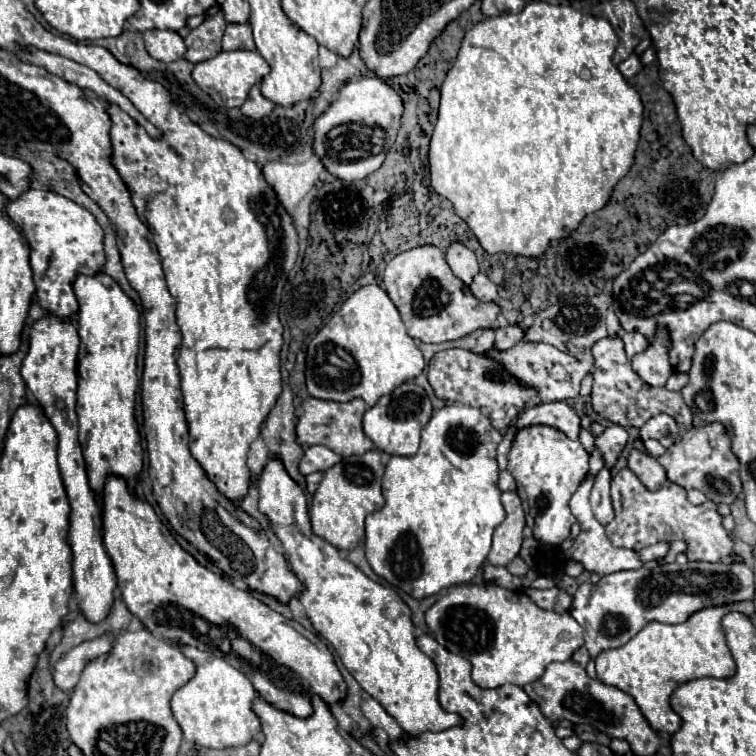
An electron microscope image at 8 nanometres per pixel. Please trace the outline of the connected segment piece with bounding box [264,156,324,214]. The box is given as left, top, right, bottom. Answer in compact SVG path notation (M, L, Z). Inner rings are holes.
M312 156L304 164L284 164L284 162L268 162L264 166L264 176L268 184L276 190L284 208L292 214L296 204L312 190L318 180L318 174L324 170L320 160Z

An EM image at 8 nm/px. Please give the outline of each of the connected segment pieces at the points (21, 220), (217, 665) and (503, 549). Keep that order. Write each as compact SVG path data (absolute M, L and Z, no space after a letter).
M30 188L16 200L8 200L6 212L28 240L38 304L50 314L72 320L78 312L78 302L72 290L76 274L96 274L106 262L102 246L104 232L100 224L86 208L60 196L54 190Z
M180 646L180 650L196 664L196 676L172 696L172 714L184 738L204 748L246 746L260 732L260 720L252 712L256 690L250 680L234 666L208 652L192 646Z
M502 492L502 504L506 508L506 520L494 530L488 564L506 566L518 554L524 530L524 508L516 492Z

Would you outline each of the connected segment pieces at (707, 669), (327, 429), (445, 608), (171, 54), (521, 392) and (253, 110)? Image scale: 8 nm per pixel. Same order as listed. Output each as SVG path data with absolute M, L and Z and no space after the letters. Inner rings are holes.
M738 602L732 606L704 608L692 614L684 624L676 626L650 622L622 648L598 654L596 658L598 680L630 694L654 730L662 734L668 732L674 734L682 724L682 718L670 708L670 694L674 692L674 688L688 680L704 676L730 678L736 672L736 664L730 654L730 648L726 646L722 630L722 618L728 612L742 612L746 616L754 616L754 604Z
M306 398L302 402L302 408L304 408L304 412L296 424L296 442L300 446L322 444L340 456L364 454L374 448L374 442L362 432L362 416L366 412L366 402L362 398L354 398L346 404L318 400L318 398Z
M460 584L452 586L428 612L426 624L438 644L444 644L452 654L464 656L472 662L472 680L480 688L498 688L502 684L524 686L538 680L546 666L552 662L564 662L584 644L584 628L572 618L570 612L554 612L538 608L524 590L506 590L496 584Z
M146 30L144 42L148 54L160 62L174 62L186 52L184 38L174 30Z
M462 348L434 354L428 364L428 382L438 398L478 408L484 416L490 418L492 426L496 426L498 430L510 426L522 412L524 404L532 396L536 396L536 390L524 390L524 386L520 386L516 378L508 378L508 374L504 374L504 368L498 362L492 362L484 354L474 354Z
M260 84L252 86L246 102L242 104L242 114L246 114L248 118L264 118L264 114L270 114L274 108L274 104L262 96L260 92Z

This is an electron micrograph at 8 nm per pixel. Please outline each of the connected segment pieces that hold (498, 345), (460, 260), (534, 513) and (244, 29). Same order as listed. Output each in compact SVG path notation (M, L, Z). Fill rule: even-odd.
M508 324L508 326L504 326L504 328L498 328L498 330L496 330L494 348L500 350L500 352L502 352L502 350L508 350L508 348L512 348L516 342L520 342L522 336L524 336L524 330L518 328L518 326L514 326L514 324Z
M452 242L446 250L446 262L452 268L452 272L464 282L470 284L472 278L478 274L478 262L472 250L468 250L460 242Z
M528 426L522 428L510 448L510 456L508 456L508 472L514 476L514 480L520 484L520 488L524 488L526 494L526 524L532 528L534 538L540 544L546 546L558 546L562 544L568 536L570 536L570 526L576 522L576 518L570 512L570 498L576 492L576 488L580 486L580 482L586 478L588 474L588 454L584 450L584 446L578 440L570 440L564 432L560 432L554 426Z
M228 24L222 40L222 50L252 50L254 38L250 24Z

